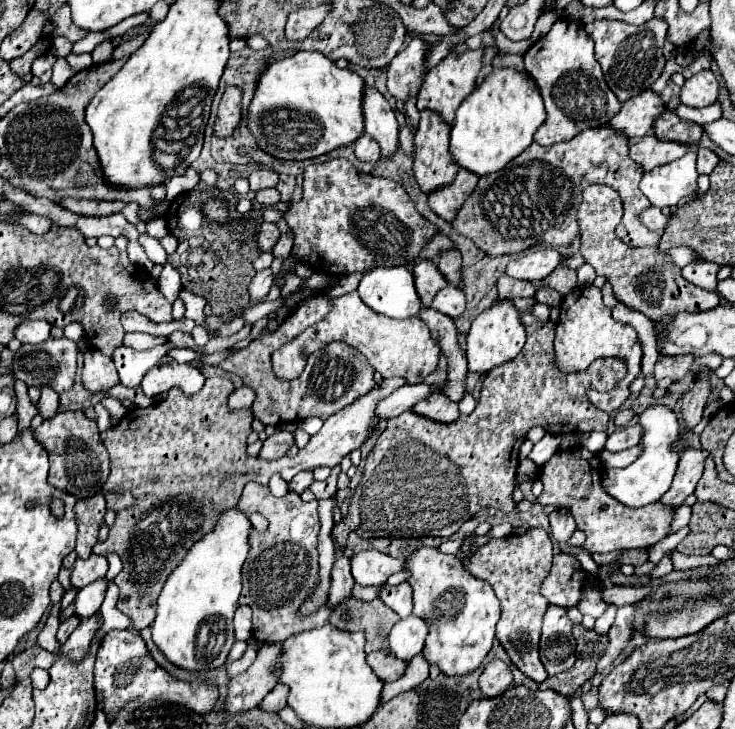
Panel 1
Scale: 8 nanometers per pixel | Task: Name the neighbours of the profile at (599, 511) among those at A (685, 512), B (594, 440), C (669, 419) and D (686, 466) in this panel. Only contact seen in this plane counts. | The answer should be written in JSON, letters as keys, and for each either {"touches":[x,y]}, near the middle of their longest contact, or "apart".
{"A":{"touches":[673,519]},"B":{"touches":[588,449]},"C":{"touches":[620,501]},"D":{"touches":[667,504]}}

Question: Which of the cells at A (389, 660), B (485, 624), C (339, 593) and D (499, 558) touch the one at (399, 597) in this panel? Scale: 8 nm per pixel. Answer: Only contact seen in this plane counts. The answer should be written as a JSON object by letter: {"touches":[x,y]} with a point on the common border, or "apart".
{"A":"apart","B":{"touches":[412,595]},"C":"apart","D":"apart"}

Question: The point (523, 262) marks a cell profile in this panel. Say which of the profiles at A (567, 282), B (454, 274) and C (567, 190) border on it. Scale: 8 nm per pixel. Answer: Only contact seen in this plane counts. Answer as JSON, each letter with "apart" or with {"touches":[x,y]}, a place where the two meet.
{"A":{"touches":[550,273]},"B":"apart","C":{"touches":[536,247]}}

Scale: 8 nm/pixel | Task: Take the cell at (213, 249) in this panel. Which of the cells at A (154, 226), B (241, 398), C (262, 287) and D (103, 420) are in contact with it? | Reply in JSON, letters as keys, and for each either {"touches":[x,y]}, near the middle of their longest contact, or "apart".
{"A":{"touches":[166,224]},"B":"apart","C":{"touches":[248,286]},"D":"apart"}

